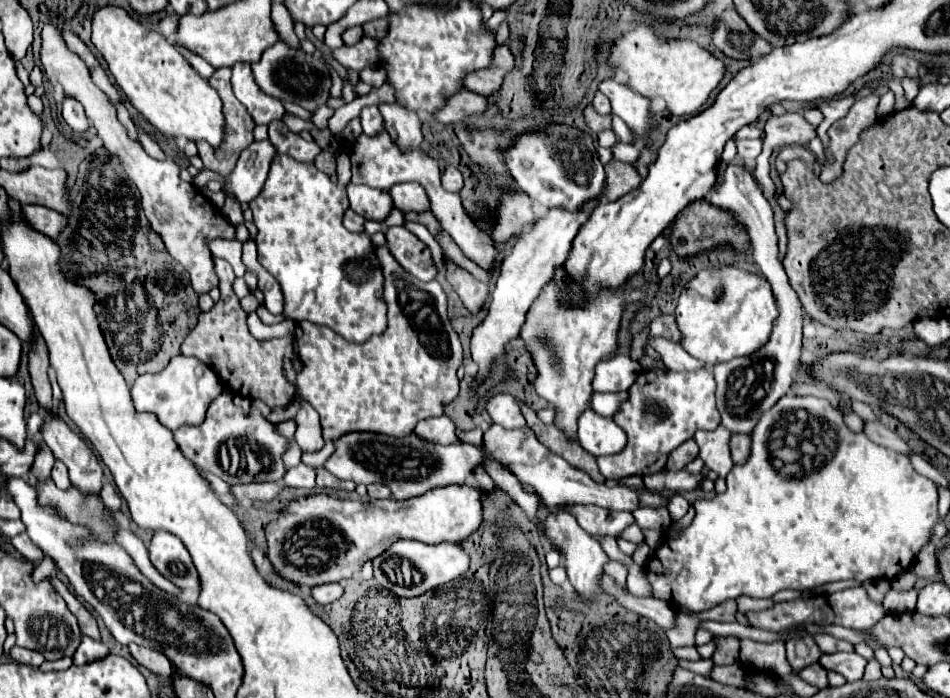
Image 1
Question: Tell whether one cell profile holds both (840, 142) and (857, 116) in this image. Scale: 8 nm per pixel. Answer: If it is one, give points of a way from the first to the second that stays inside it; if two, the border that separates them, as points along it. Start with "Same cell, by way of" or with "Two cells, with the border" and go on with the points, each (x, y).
Same cell, by way of (852, 131)

